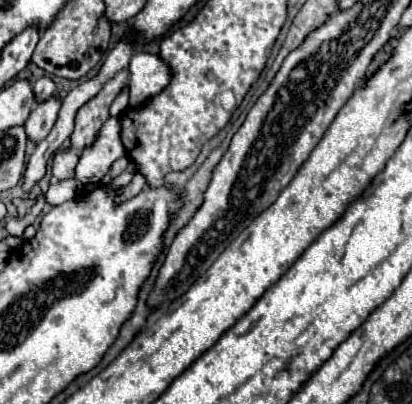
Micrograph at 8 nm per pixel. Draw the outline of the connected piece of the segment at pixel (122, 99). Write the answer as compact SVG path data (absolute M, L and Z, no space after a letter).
M124 90L124 92L114 100L114 104L110 106L110 114L112 114L112 116L120 116L126 108L128 108L128 90Z

